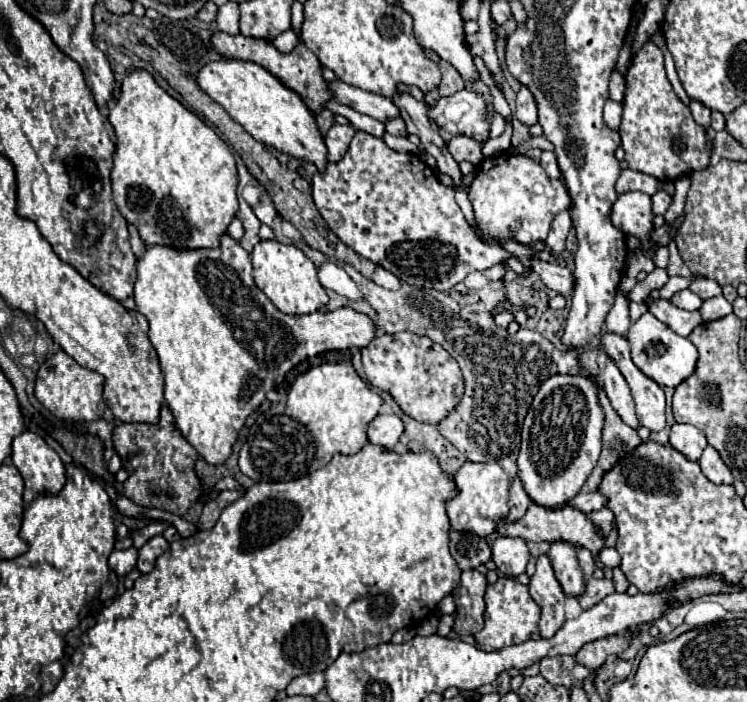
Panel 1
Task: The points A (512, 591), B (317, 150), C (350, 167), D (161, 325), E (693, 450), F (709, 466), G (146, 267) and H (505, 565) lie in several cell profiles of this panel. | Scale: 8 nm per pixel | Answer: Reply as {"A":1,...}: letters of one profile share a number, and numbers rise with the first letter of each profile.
{"A":1,"B":2,"C":3,"D":4,"E":5,"F":6,"G":4,"H":7}

